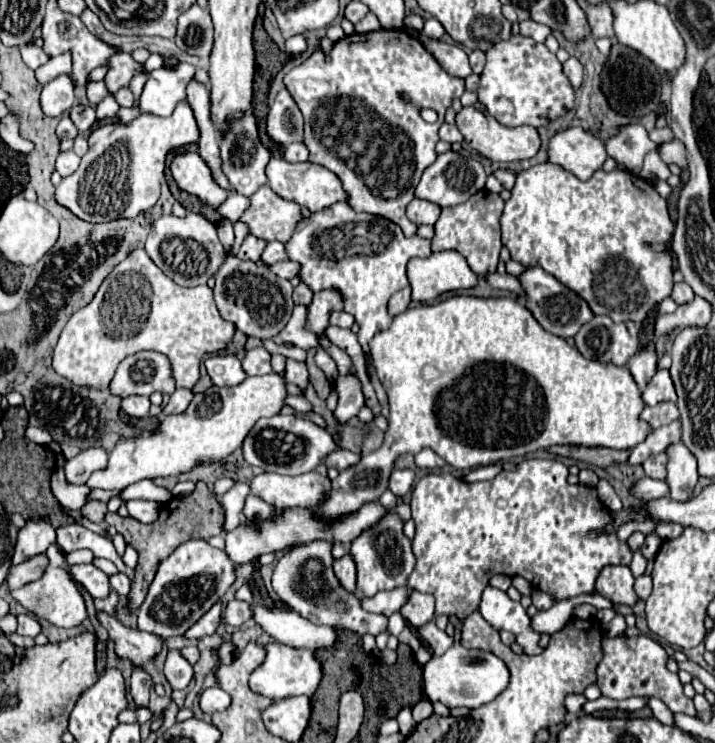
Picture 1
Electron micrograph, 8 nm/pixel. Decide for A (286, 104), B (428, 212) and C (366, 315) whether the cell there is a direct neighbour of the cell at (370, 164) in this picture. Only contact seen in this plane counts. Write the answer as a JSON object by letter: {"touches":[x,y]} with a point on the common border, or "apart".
{"A":{"touches":[299,110]},"B":{"touches":[407,215]},"C":{"touches":[381,216]}}

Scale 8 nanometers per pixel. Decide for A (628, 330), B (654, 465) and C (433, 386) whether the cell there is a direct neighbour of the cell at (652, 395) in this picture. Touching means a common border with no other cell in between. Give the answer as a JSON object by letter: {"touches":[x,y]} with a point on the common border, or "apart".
{"A":"apart","B":"apart","C":{"touches":[641,397]}}

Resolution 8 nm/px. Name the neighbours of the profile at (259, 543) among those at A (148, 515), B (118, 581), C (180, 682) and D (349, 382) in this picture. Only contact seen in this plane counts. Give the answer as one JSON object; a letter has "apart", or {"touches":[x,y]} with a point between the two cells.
{"A":"apart","B":"apart","C":"apart","D":"apart"}

